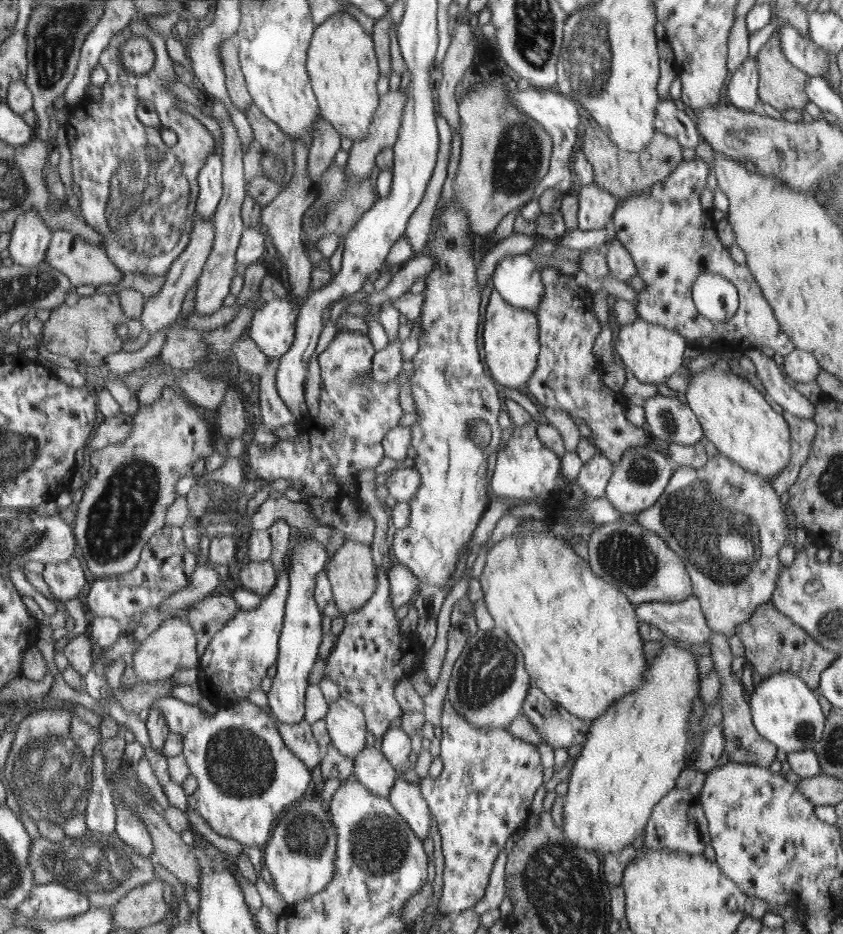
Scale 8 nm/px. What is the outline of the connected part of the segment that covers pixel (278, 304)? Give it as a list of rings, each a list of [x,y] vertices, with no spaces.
[[[270,299],[254,311],[249,337],[267,356],[281,358],[292,347],[299,309],[285,299]]]

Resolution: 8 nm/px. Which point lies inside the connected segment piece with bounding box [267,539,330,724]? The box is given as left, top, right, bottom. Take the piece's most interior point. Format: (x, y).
(302, 635)

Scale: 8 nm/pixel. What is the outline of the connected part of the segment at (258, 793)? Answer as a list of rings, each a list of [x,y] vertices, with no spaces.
[[[171,696],[156,699],[150,707],[160,710],[171,732],[184,738],[182,754],[186,757],[190,774],[198,781],[195,792],[187,796],[187,802],[191,810],[202,815],[214,832],[238,840],[245,848],[257,845],[263,850],[281,815],[312,792],[311,769],[291,752],[274,719],[257,704],[246,700],[222,706],[212,716],[204,712],[202,703],[193,705]]]

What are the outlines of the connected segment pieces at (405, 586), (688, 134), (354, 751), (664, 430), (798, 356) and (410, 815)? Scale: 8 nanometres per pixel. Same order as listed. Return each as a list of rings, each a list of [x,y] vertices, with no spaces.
[[[396,560],[388,576],[391,583],[393,606],[400,608],[406,603],[412,603],[421,586],[420,579],[412,572],[412,569]]]
[[[660,99],[655,111],[655,130],[671,137],[676,137],[678,143],[690,154],[700,144],[699,130],[674,101]]]
[[[338,697],[329,704],[325,716],[331,743],[348,758],[360,755],[366,746],[366,724],[358,705]]]
[[[654,396],[643,406],[654,439],[690,446],[705,441],[695,412],[676,397]]]
[[[794,349],[783,356],[786,379],[789,382],[811,383],[817,380],[818,373],[822,371],[820,364],[816,362],[816,356],[806,350]]]
[[[398,774],[387,799],[391,801],[400,816],[411,825],[412,831],[416,832],[420,839],[425,840],[431,834],[430,810],[422,795],[418,786],[414,786],[414,783],[406,781],[402,774]]]

